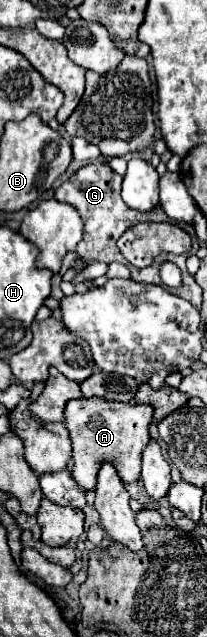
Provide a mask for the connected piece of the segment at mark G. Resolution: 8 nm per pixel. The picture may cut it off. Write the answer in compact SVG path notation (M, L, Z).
M96 161L96 163L90 163L86 167L80 167L70 179L66 179L58 189L56 189L56 199L58 201L64 201L64 203L70 203L78 209L82 221L84 221L84 237L82 241L78 243L76 247L76 253L78 253L78 259L82 261L82 265L88 265L90 261L104 261L104 263L112 263L112 261L118 261L118 263L124 263L130 267L132 271L132 279L134 281L142 281L142 283L152 283L152 285L164 285L162 279L160 279L160 267L158 265L152 265L148 269L136 269L132 267L124 257L122 253L118 251L116 247L116 241L120 239L120 235L136 225L136 223L142 223L142 221L168 221L168 223L176 223L172 221L170 217L166 217L166 213L162 211L162 207L154 207L150 211L138 211L138 209L132 209L128 207L122 197L120 197L120 183L122 183L122 177L118 173L114 173L106 161Z

